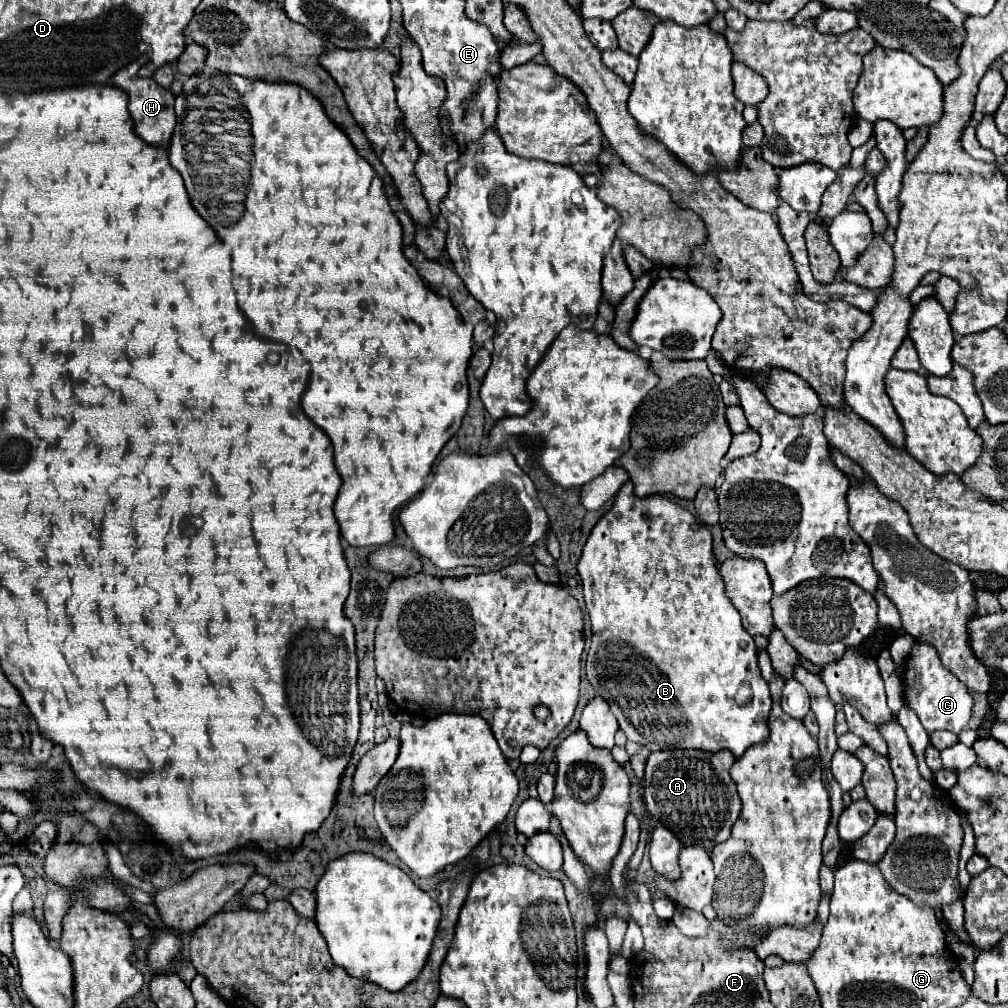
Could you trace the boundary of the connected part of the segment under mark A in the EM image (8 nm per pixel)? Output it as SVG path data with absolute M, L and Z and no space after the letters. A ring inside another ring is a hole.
M697 749L657 751L645 763L645 803L655 821L669 827L681 845L697 845L711 851L723 843L739 817L741 801L729 775L735 755L727 749L719 753Z

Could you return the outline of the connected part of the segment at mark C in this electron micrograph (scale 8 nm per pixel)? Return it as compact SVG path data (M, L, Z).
M925 643L913 645L907 663L909 663L909 671L905 671L905 679L903 679L905 703L913 711L917 711L927 733L947 729L959 735L967 727L973 707L973 697L969 695L967 687L947 667L943 667L937 651Z

